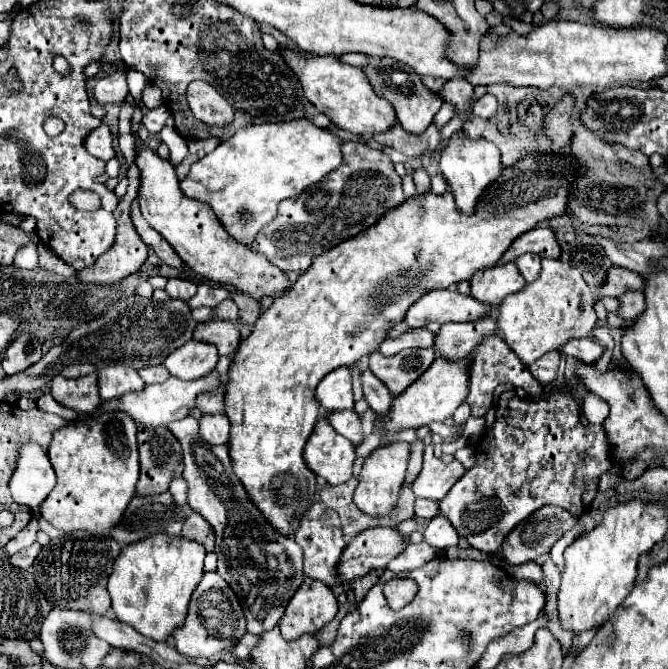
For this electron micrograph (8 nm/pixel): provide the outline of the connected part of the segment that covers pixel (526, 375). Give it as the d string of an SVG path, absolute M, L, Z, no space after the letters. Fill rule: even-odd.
M490 335L488 339L484 339L474 351L478 351L478 353L470 361L470 371L468 371L470 373L470 391L466 395L466 403L470 405L472 417L478 418L486 415L492 405L492 389L495 389L503 381L506 385L522 387L530 395L538 395L544 391L544 385L540 385L532 377L528 367L522 365L522 361L514 355L512 349L508 349L508 345L498 335Z

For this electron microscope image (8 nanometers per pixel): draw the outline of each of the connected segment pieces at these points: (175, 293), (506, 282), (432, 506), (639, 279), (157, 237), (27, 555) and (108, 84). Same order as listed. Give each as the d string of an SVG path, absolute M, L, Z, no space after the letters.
M168 279L168 285L166 285L166 293L172 297L172 299L182 299L182 301L188 301L190 297L194 297L196 293L196 283L194 281L188 281L188 279Z
M504 263L478 271L470 279L470 285L472 285L472 295L478 297L478 301L486 301L488 305L498 307L506 295L522 289L526 281L522 281L516 263Z
M416 499L416 501L414 501L414 515L430 521L432 517L438 515L438 501L430 501L430 499Z
M610 267L606 271L606 279L602 281L602 285L598 287L598 295L602 297L618 297L628 289L644 289L646 281L642 275L624 269L624 267Z
M134 199L134 203L132 203L130 219L132 219L132 223L134 223L140 239L142 239L148 247L152 247L154 253L156 253L164 263L168 263L170 267L176 267L176 269L182 267L182 259L176 255L176 251L172 249L172 245L170 245L160 233L156 233L156 231L146 223L146 219L142 217L140 207L138 207L138 199Z
M34 543L30 549L22 549L22 551L18 551L16 555L12 555L12 557L8 559L8 563L16 565L16 567L22 567L22 569L28 569L28 567L34 563L34 559L38 557L40 551L42 551L42 545L40 545L40 543Z
M112 73L104 79L98 79L94 89L94 97L98 103L124 103L126 95L126 73Z

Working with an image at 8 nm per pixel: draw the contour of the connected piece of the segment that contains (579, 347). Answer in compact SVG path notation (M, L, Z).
M584 337L584 339L570 339L568 343L564 343L560 347L560 353L576 357L580 361L598 361L602 357L604 349L598 341Z

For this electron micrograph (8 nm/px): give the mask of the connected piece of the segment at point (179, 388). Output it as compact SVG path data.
M212 373L210 377L202 377L198 381L182 381L176 377L170 377L164 383L158 385L146 385L142 391L134 391L134 393L126 393L124 397L118 397L116 401L104 401L102 407L98 409L98 413L106 413L106 411L124 411L126 415L130 415L134 421L144 423L148 427L160 427L160 425L168 425L172 421L184 419L188 415L188 411L194 407L196 395L202 391L210 391L218 385L218 373Z

